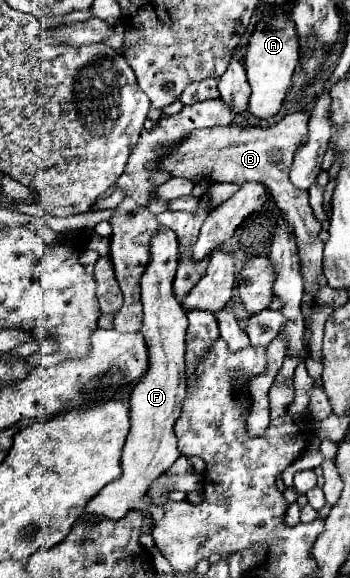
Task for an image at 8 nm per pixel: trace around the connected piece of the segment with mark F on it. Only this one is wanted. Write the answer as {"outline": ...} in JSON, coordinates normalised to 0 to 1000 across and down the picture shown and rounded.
{"outline":[[[457,391],[446,398],[446,405],[434,408],[429,415],[429,453],[406,474],[406,484],[400,484],[400,498],[406,498],[406,526],[411,526],[411,585],[423,588],[423,606],[429,606],[429,637],[423,644],[411,647],[411,654],[383,668],[377,682],[371,682],[371,751],[360,758],[360,768],[354,768],[354,785],[349,785],[349,824],[337,830],[326,830],[320,837],[297,841],[286,848],[286,855],[274,855],[240,879],[234,893],[223,896],[229,903],[246,907],[246,924],[240,931],[229,934],[229,945],[234,941],[251,941],[251,920],[263,920],[263,910],[280,907],[286,900],[343,900],[354,896],[371,882],[394,882],[394,886],[411,886],[431,889],[443,903],[463,898],[469,891],[466,877],[451,877],[440,872],[429,872],[429,862],[423,862],[423,844],[429,837],[457,827],[497,799],[503,792],[514,789],[509,782],[509,772],[503,772],[503,754],[497,754],[497,730],[514,716],[514,702],[520,702],[520,689],[526,689],[526,678],[531,678],[531,640],[526,640],[526,578],[531,578],[531,564],[537,564],[537,554],[531,554],[531,540],[526,533],[503,522],[497,516],[497,505],[491,505],[491,484],[497,484],[497,474],[503,474],[503,460],[509,460],[509,415],[503,415],[503,405],[474,394],[474,391]]]}

